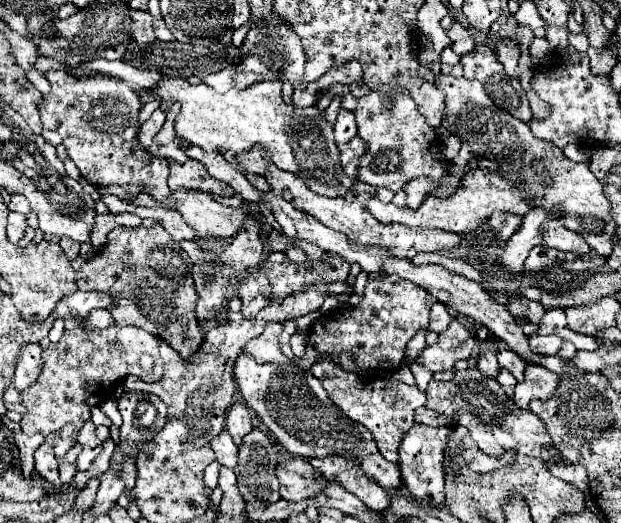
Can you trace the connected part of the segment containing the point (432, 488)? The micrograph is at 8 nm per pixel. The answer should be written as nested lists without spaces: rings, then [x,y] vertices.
[[[415,423],[409,433],[403,435],[399,445],[399,469],[403,475],[403,481],[411,493],[411,497],[419,503],[441,507],[445,501],[445,473],[441,469],[443,461],[443,449],[447,447],[447,435],[449,427],[429,427],[423,423]]]

